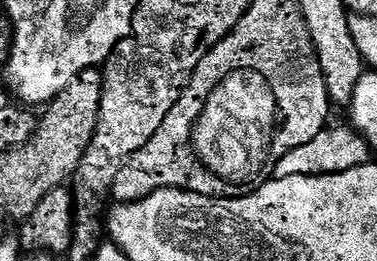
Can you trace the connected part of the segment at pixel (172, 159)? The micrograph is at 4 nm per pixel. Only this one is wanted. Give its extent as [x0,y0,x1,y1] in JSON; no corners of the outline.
[112,41,246,201]

